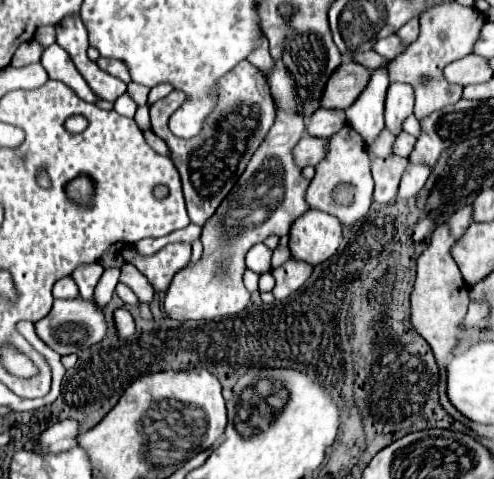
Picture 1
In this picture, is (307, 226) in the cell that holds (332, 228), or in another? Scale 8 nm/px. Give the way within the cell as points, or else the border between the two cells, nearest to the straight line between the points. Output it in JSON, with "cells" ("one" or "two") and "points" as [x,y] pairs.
{"cells":"one","points":[[317,217]]}

